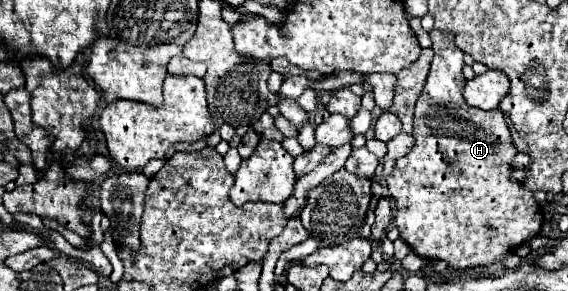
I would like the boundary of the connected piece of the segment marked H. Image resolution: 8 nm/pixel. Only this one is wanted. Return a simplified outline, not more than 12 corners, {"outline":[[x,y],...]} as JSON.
{"outline":[[434,58],[388,176],[400,238],[452,270],[540,234],[500,110]]}

